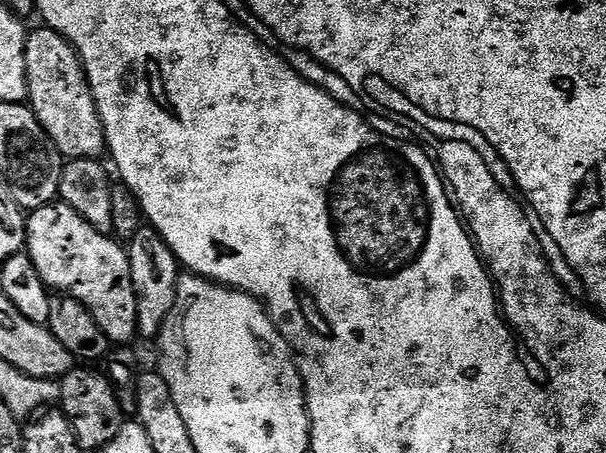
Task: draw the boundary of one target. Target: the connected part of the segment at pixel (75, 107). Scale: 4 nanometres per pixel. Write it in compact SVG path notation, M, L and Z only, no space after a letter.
M46 25L40 28L28 34L25 45L27 99L31 112L41 121L55 148L67 159L99 159L107 151L107 138L91 87L87 84L83 60L64 35Z

